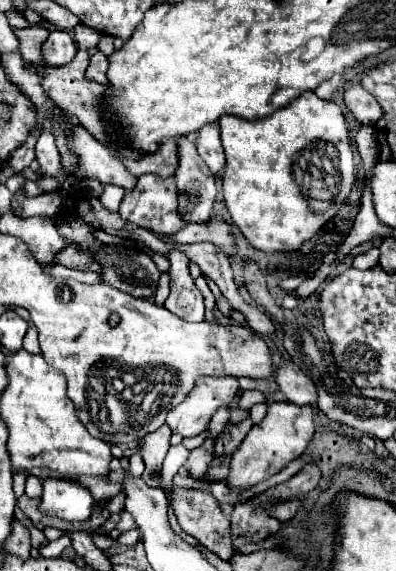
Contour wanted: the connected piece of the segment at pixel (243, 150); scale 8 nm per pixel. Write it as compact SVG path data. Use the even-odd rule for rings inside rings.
M308 91L264 119L246 121L226 115L220 119L220 131L226 153L226 169L222 177L224 199L232 221L240 227L242 235L252 247L266 253L298 251L332 217L336 217L338 207L348 197L350 187L356 179L352 143L348 137L344 115L336 103L324 101ZM318 141L332 143L338 149L338 157L342 163L342 191L338 195L338 201L334 201L332 209L328 209L324 215L310 211L308 201L302 197L292 175L292 163L296 155L304 149L314 149Z

